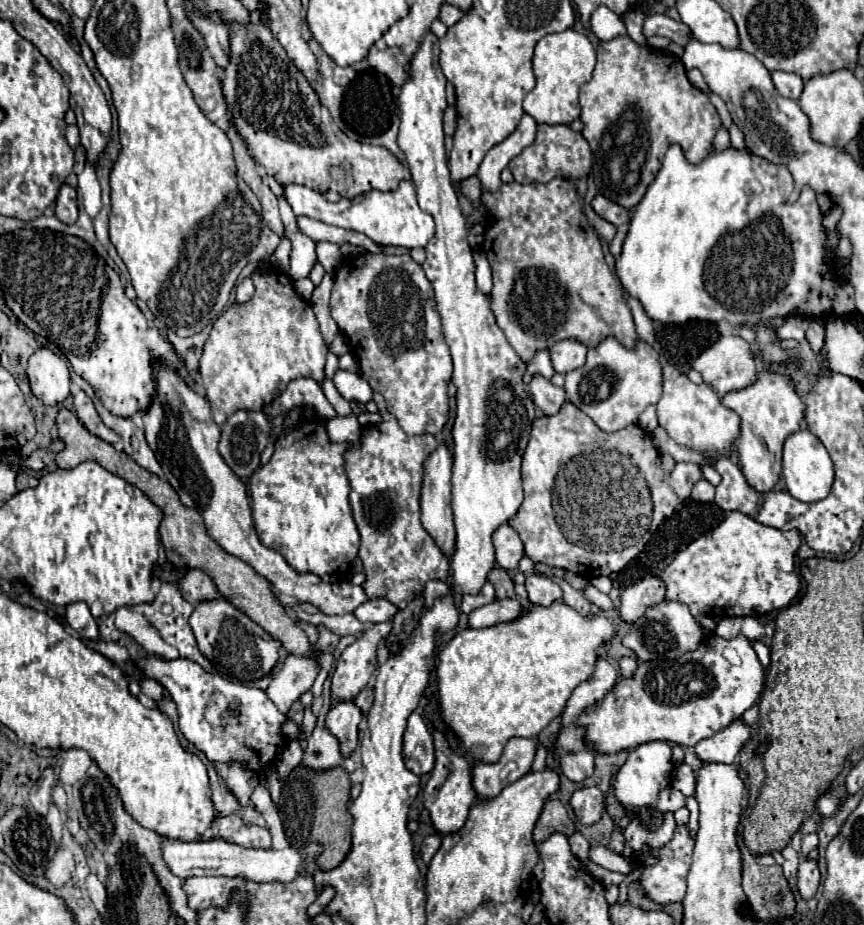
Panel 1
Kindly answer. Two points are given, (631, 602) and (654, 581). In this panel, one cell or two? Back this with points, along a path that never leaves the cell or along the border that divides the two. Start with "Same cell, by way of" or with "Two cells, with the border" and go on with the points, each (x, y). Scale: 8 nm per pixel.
Same cell, by way of (640, 589)

